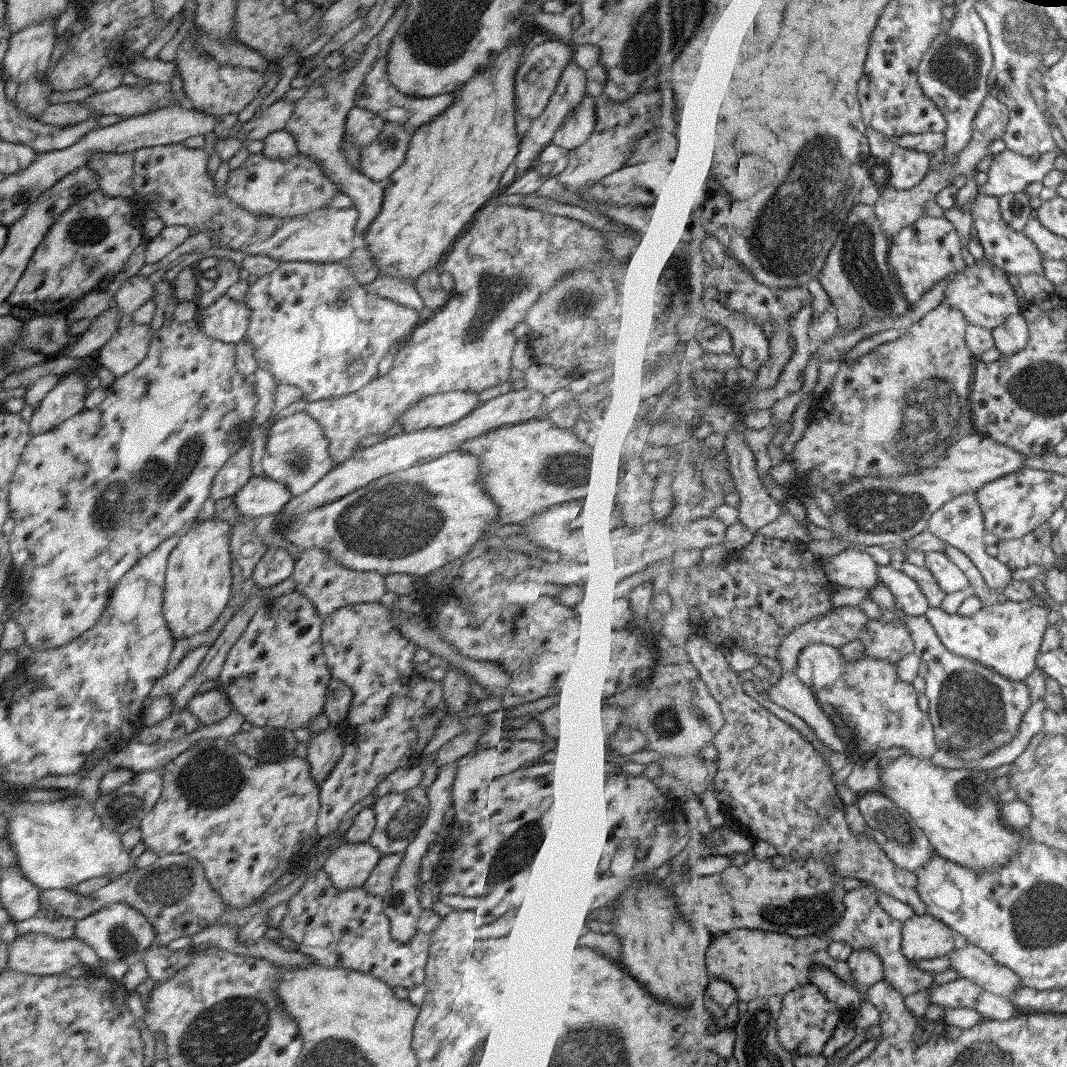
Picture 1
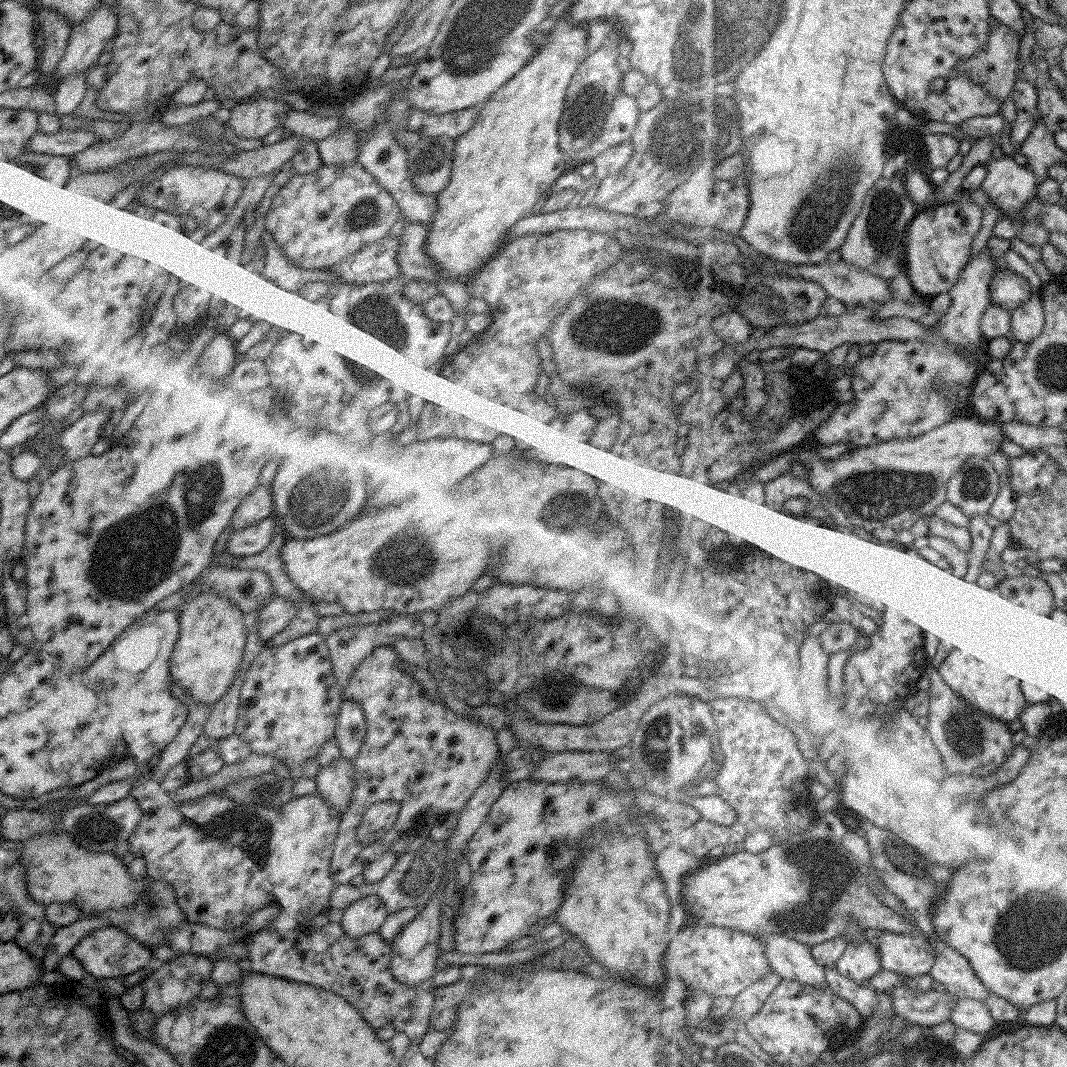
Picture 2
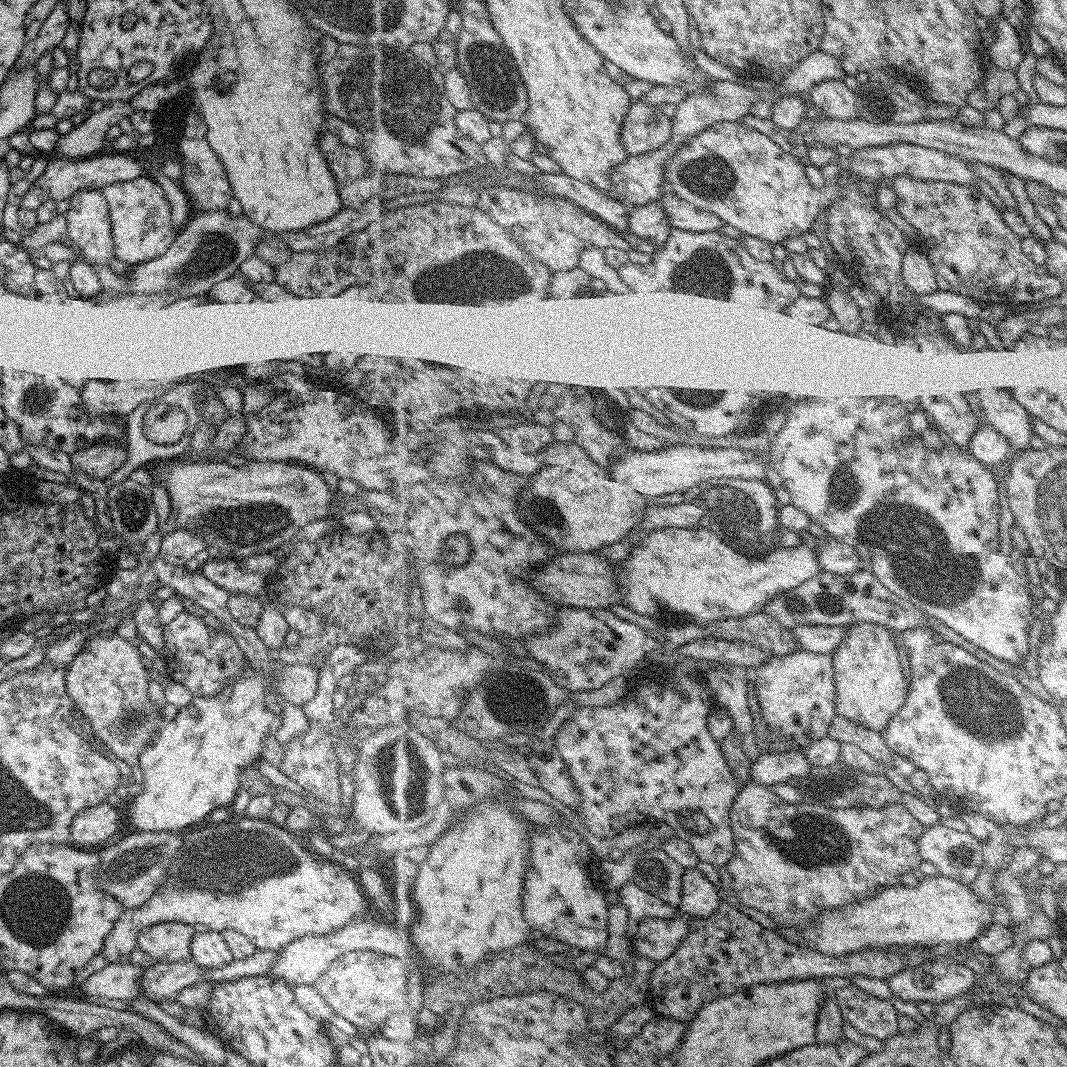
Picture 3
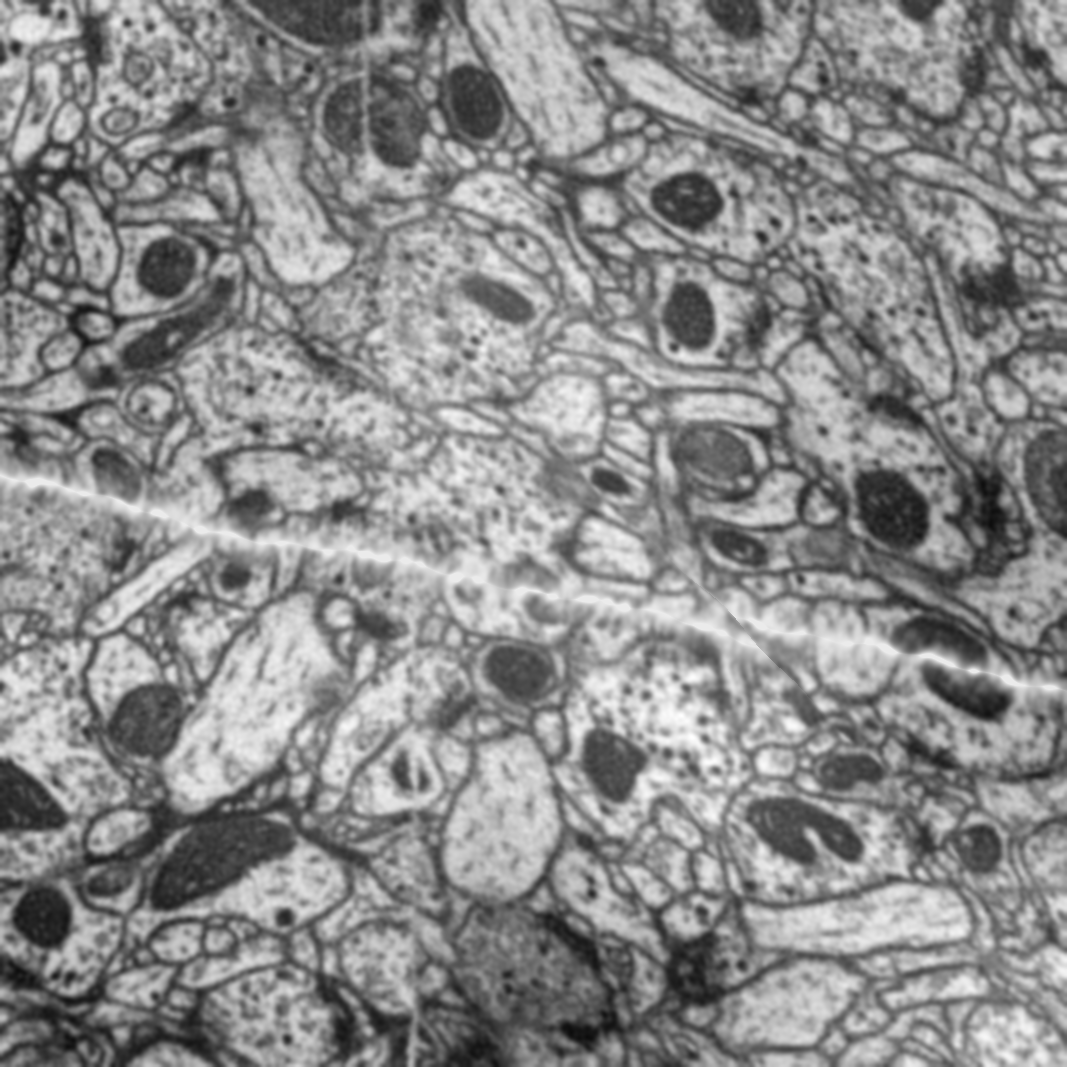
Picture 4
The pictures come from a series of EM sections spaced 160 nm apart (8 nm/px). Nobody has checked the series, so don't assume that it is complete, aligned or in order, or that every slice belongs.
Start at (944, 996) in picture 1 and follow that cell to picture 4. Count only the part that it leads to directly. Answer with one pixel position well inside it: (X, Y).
(267, 950)

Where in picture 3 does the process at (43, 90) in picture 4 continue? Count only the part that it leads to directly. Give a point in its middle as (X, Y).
(15, 110)

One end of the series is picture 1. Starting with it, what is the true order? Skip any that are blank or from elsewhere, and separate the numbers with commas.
1, 2, 3, 4

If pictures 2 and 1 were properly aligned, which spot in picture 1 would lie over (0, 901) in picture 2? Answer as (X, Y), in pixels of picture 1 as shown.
(16, 883)

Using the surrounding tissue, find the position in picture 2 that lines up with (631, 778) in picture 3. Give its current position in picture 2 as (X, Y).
(441, 770)

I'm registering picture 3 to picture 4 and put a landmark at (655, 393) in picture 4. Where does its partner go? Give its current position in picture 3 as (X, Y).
(664, 454)

